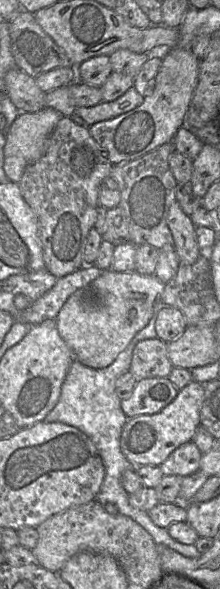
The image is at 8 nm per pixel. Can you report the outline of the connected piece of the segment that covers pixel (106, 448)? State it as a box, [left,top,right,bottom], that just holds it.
[43,312,202,558]

